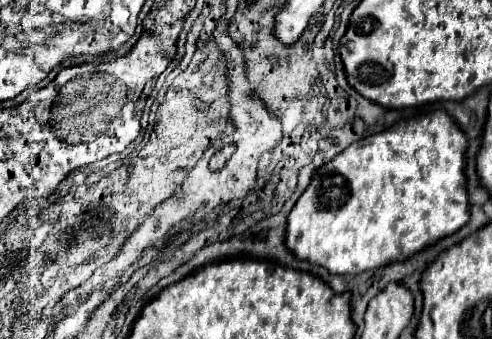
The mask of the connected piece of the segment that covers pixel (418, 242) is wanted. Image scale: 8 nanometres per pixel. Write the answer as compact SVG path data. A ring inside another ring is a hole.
M444 110L400 120L380 134L350 144L314 172L308 188L288 214L284 244L296 258L324 266L330 274L362 274L410 258L468 222L468 192L462 172L466 148L464 132Z

